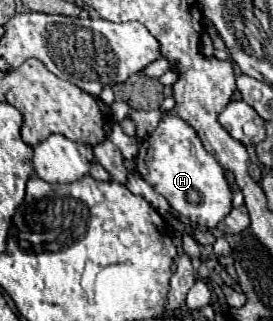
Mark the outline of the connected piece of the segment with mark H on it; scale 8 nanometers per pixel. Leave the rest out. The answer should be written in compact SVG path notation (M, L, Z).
M174 114L162 118L158 128L142 142L136 156L136 168L140 176L158 194L162 194L176 212L202 228L216 228L218 222L222 222L232 210L232 192L228 188L224 170L218 166L216 158L204 150L192 126Z

